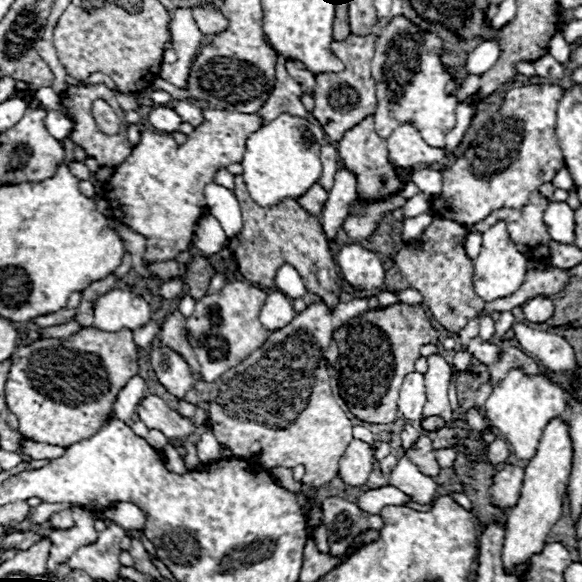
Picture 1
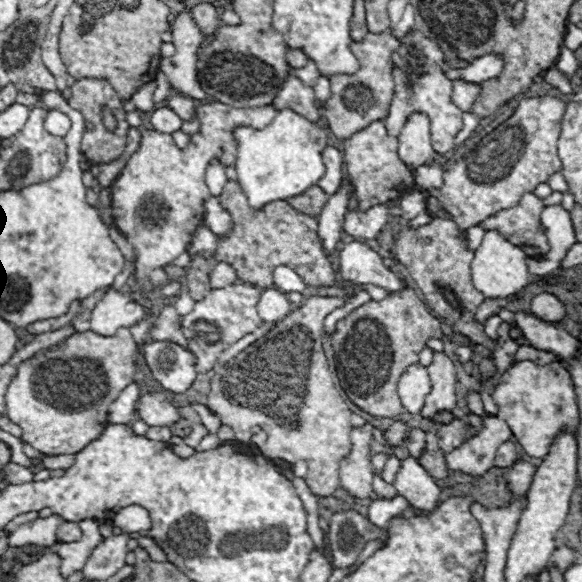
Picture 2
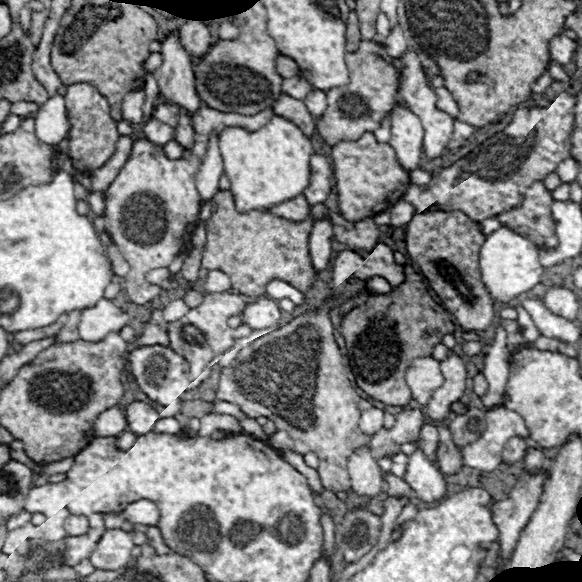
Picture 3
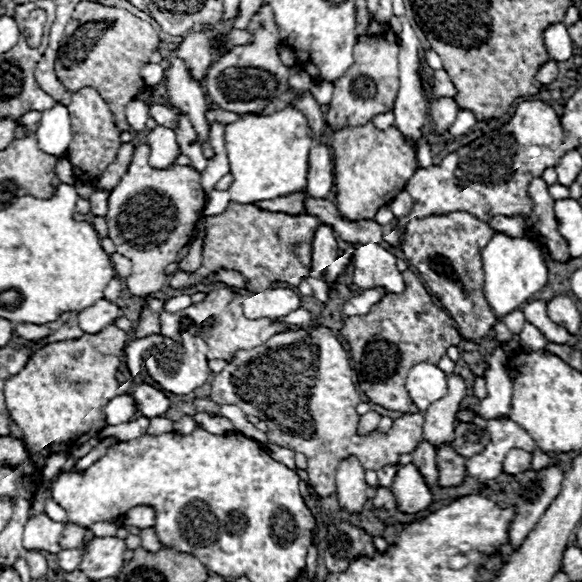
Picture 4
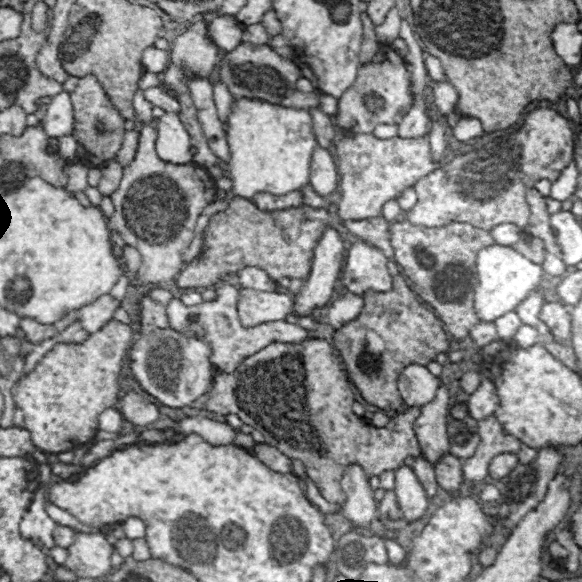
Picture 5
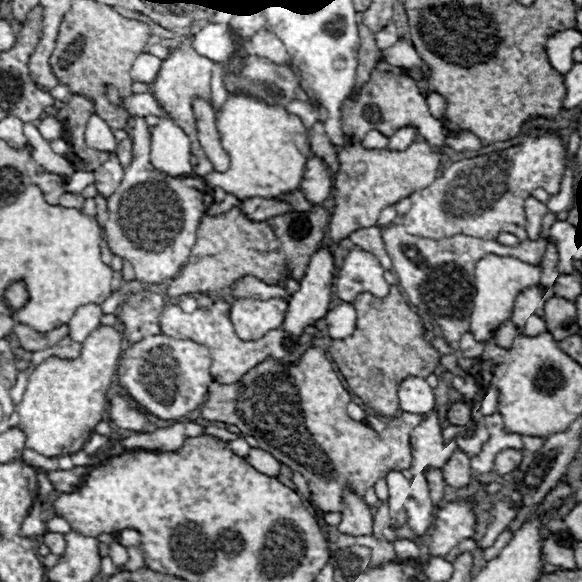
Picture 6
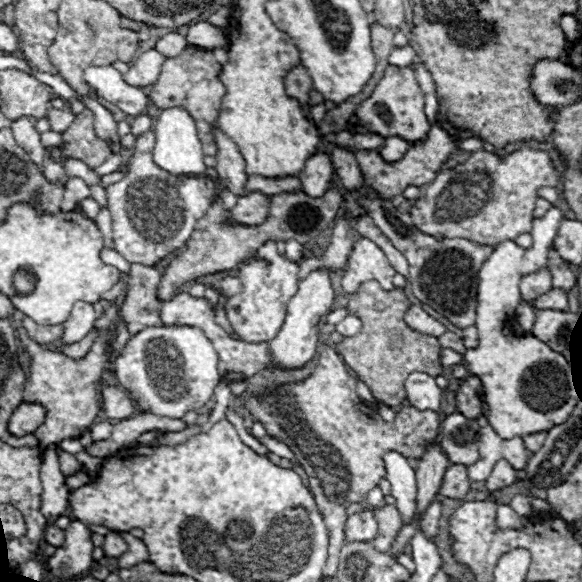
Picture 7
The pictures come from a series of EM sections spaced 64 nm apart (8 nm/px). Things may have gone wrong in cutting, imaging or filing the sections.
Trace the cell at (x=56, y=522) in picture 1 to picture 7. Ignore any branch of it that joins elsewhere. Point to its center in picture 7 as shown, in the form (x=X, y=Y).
(x=54, y=536)

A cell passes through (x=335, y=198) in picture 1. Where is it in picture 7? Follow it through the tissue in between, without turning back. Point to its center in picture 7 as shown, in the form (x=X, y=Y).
(x=295, y=346)

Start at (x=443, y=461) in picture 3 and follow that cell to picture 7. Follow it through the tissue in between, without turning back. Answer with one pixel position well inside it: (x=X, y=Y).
(x=456, y=485)

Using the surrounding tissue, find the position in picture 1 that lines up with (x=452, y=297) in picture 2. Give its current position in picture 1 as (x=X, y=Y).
(x=452, y=305)

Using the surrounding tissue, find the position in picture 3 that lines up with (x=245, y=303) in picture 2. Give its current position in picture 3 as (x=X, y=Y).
(x=236, y=311)

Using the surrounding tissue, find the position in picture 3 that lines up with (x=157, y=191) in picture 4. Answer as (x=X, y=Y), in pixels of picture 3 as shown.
(x=155, y=189)

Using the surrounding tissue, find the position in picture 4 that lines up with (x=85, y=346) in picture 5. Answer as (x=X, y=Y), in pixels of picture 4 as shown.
(x=79, y=347)

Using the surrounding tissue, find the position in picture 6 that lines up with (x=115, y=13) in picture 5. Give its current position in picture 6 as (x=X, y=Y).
(x=110, y=21)

